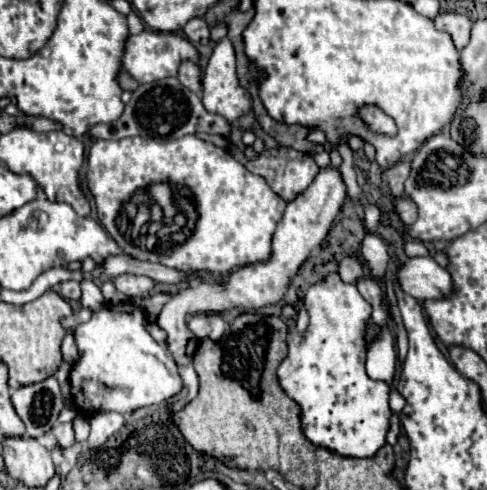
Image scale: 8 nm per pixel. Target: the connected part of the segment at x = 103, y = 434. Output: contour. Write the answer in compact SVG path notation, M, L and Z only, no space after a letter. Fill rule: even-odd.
M104 412L100 416L90 418L90 436L88 436L88 450L98 450L104 442L122 428L124 416L118 412Z

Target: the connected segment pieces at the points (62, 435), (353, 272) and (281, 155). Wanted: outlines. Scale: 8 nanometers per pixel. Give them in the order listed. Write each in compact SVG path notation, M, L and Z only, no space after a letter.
M56 424L52 428L52 434L56 436L56 446L58 448L70 448L74 444L74 432L72 432L72 424Z
M348 256L340 262L340 278L346 282L346 284L356 284L358 280L364 278L364 272L362 272L362 266L358 264L358 260L354 256Z
M292 148L264 150L256 160L250 160L246 168L264 176L268 186L286 202L304 192L320 170L310 154L296 152Z

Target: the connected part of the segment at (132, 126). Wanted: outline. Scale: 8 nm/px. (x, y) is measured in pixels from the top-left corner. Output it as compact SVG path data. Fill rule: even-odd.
M164 78L160 82L140 84L134 92L130 102L124 106L122 116L112 124L96 124L90 126L88 136L90 138L104 138L104 140L122 140L126 136L144 136L154 140L176 140L186 134L218 134L226 136L230 134L230 124L216 114L210 114L204 106L198 94L184 88L176 78Z

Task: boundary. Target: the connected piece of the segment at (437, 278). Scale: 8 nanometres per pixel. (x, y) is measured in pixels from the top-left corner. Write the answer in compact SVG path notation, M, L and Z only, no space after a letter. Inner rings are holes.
M432 256L406 258L396 270L396 278L402 290L418 302L440 298L452 292L452 278L448 276L446 268L432 260Z

